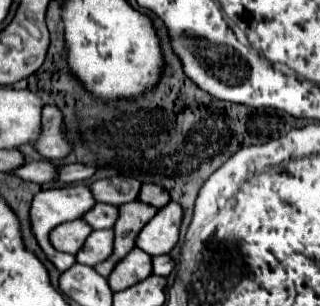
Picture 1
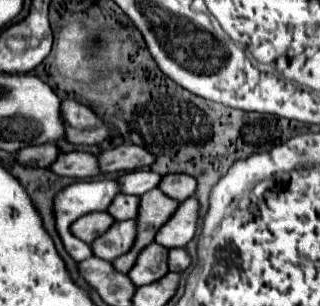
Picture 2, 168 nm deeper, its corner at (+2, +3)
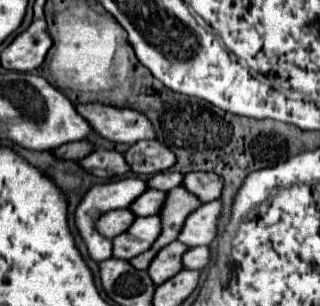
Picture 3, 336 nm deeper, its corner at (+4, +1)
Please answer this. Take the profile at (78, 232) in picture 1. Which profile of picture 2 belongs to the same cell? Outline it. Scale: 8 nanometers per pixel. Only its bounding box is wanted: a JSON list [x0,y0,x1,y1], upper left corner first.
[72,212,114,244]

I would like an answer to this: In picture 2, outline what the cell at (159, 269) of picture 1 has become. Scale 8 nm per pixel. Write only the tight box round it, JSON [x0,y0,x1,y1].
[168,248,192,272]

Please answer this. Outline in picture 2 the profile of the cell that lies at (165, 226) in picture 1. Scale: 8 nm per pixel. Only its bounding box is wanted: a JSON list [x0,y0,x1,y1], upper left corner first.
[156,196,200,248]

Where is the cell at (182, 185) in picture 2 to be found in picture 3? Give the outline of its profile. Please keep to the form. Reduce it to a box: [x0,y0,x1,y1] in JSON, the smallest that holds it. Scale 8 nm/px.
[182,172,222,202]

